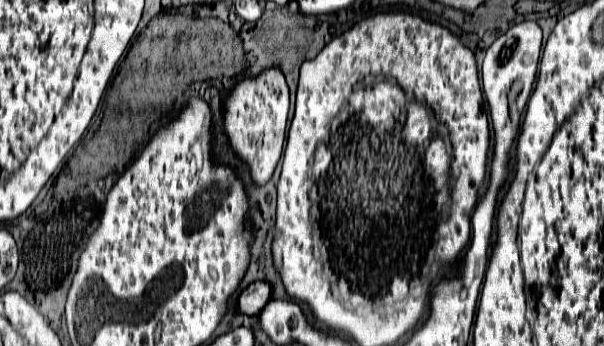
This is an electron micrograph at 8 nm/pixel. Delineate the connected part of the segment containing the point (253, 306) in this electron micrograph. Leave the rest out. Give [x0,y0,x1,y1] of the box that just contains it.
[238,281,272,315]

